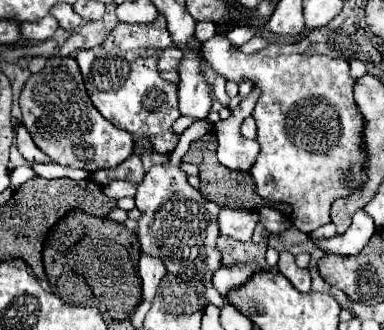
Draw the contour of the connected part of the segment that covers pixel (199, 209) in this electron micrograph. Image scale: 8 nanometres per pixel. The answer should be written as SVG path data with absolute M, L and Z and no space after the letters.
M173 151L167 163L153 165L143 181L137 185L135 205L141 211L139 219L139 243L145 255L157 255L165 261L167 271L175 275L195 277L211 285L213 273L221 267L221 255L217 251L217 213L219 205L205 201L203 195L187 183L187 173L181 171L181 153Z

